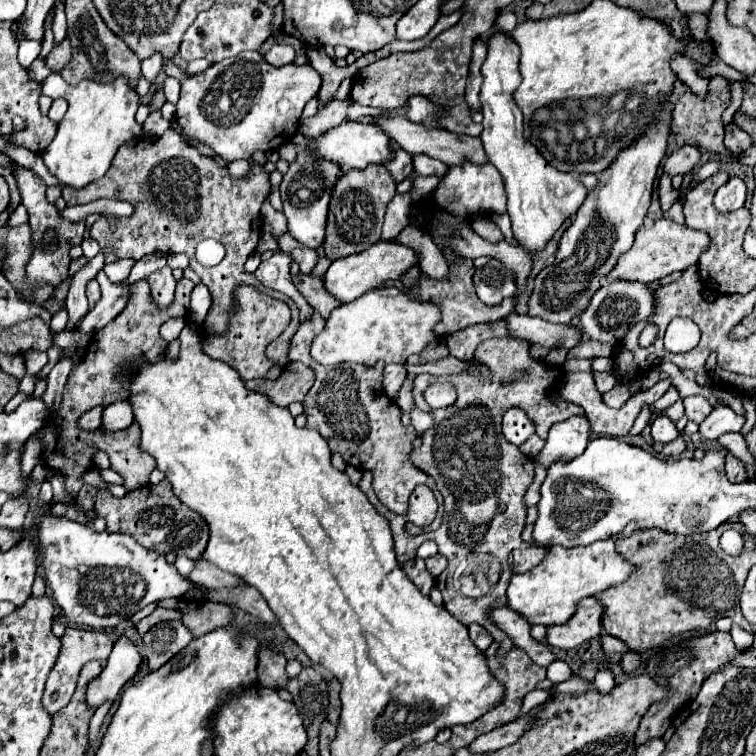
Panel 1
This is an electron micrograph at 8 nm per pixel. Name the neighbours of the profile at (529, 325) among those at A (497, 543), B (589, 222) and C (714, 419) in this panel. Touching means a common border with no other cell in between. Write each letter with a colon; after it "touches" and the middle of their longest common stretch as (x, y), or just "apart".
A: touches (521, 339)
B: touches (546, 319)
C: apart

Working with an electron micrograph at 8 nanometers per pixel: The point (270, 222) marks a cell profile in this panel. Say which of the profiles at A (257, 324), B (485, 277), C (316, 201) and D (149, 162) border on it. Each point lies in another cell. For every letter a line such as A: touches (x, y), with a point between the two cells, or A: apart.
A: apart
B: apart
C: touches (285, 219)
D: touches (260, 214)

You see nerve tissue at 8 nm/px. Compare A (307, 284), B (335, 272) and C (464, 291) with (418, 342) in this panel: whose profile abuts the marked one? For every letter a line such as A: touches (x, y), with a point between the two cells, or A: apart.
A: touches (332, 311)
B: touches (362, 295)
C: touches (438, 311)

